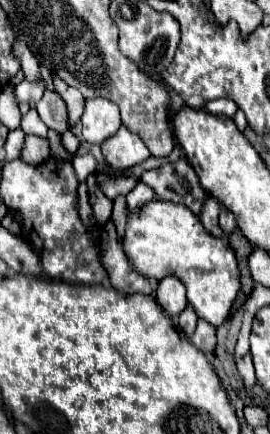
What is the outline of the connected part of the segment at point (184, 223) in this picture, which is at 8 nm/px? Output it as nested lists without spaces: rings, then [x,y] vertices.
[[[159,199],[141,205],[135,213],[127,215],[127,229],[121,245],[131,267],[139,275],[155,281],[171,275],[181,279],[187,287],[189,305],[193,305],[201,319],[209,321],[213,327],[227,321],[241,287],[235,253],[223,239],[209,235],[201,227],[199,217],[185,205]]]

